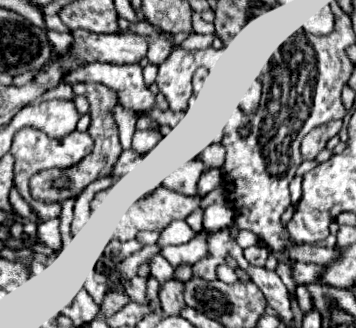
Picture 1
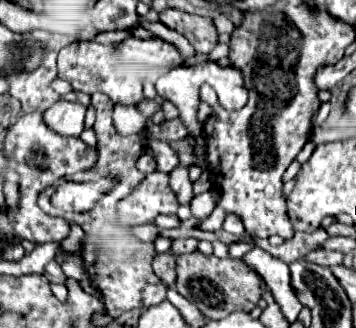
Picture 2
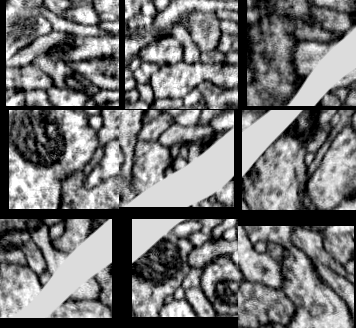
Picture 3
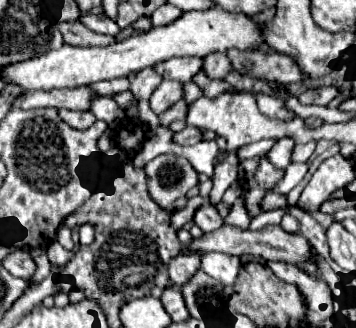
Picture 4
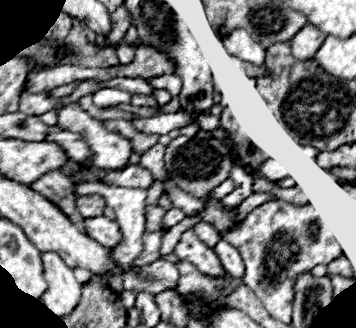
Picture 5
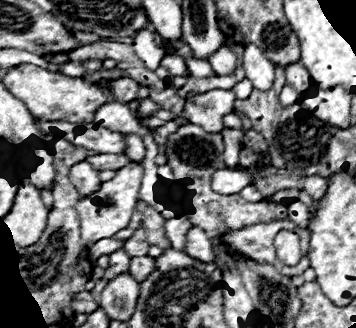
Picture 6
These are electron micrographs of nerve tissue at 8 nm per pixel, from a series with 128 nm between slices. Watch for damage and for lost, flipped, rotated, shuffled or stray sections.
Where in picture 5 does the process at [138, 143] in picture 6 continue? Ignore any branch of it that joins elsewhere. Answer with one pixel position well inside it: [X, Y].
[152, 158]

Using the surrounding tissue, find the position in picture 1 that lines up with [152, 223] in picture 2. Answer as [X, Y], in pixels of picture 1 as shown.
[161, 233]

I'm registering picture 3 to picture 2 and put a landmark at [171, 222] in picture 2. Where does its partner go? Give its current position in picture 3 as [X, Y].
[196, 224]

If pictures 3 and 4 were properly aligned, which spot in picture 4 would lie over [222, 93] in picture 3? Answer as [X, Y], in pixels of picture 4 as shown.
[227, 105]

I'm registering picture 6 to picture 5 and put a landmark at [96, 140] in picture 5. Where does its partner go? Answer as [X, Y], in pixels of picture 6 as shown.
[105, 101]

